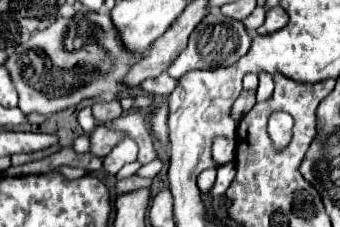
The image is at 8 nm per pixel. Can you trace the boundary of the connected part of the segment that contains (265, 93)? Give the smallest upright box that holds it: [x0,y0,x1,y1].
[256,72,274,102]

